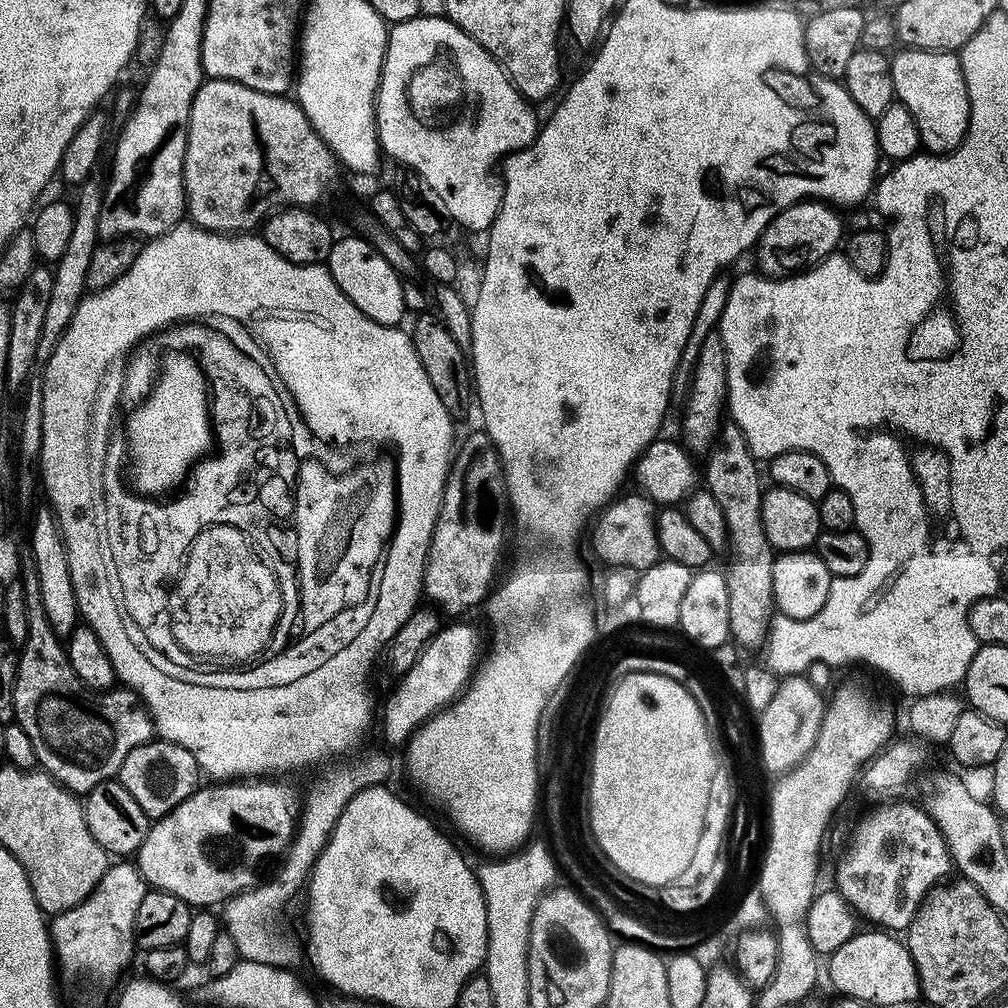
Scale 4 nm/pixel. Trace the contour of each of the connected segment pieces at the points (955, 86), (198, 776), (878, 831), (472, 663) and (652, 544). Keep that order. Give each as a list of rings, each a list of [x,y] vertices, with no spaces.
[[[900,50],[895,55],[891,61],[896,99],[903,102],[910,114],[914,114],[921,145],[932,154],[954,151],[968,133],[970,118],[968,87],[959,55],[956,52],[919,50]]]
[[[163,738],[147,740],[142,746],[134,746],[122,762],[118,779],[130,790],[134,802],[146,810],[150,818],[169,816],[186,798],[190,798],[202,784],[202,769],[199,762],[182,746]]]
[[[888,802],[883,806],[876,806],[873,812],[868,812],[856,824],[852,832],[852,841],[836,868],[835,891],[839,892],[842,899],[857,917],[873,920],[873,925],[884,930],[896,930],[892,928],[907,929],[920,905],[927,894],[945,879],[948,868],[953,867],[952,855],[944,841],[944,836],[938,830],[938,826],[928,817],[923,807],[915,808],[908,802]]]
[[[452,624],[441,627],[439,632],[434,634],[434,638],[430,638],[430,642],[426,646],[426,650],[422,650],[422,654],[418,658],[418,662],[414,662],[414,666],[407,674],[399,677],[396,689],[388,696],[384,708],[382,704],[382,716],[384,712],[384,736],[392,744],[403,745],[408,737],[431,716],[436,715],[442,708],[447,708],[465,688],[468,687],[469,680],[472,679],[477,667],[478,661],[482,656],[482,648],[480,652],[480,632],[476,628],[471,628],[468,624]]]
[[[623,496],[605,504],[595,517],[591,525],[592,552],[602,563],[613,564],[616,570],[631,570],[639,574],[662,559],[656,533],[658,508],[646,496]]]

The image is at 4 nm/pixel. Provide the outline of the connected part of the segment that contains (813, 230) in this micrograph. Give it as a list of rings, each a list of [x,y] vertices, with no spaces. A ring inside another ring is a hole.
[[[801,200],[782,210],[766,226],[756,241],[754,255],[759,275],[783,278],[794,276],[805,268],[812,268],[833,255],[846,236],[844,220],[833,205],[822,200]]]

